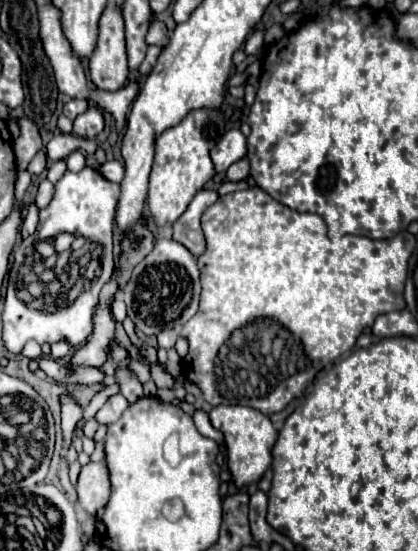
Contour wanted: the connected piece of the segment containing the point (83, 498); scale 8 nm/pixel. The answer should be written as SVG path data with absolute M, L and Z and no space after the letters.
M88 462L80 470L76 492L78 492L78 506L84 512L88 514L100 512L108 504L108 496L110 496L110 480L108 480L106 464Z

